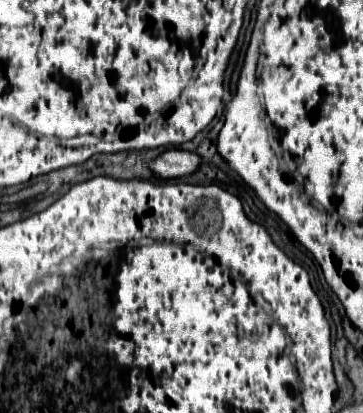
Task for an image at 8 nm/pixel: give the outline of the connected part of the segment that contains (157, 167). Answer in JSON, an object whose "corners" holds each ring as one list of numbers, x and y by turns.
{"corners":[[168,149,160,153,150,163,150,171,158,179,174,179,182,175,190,175,198,169,200,157,196,153,188,153,182,149]]}

